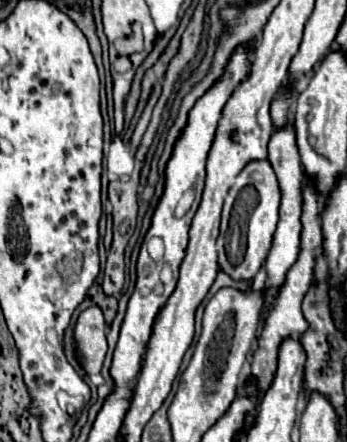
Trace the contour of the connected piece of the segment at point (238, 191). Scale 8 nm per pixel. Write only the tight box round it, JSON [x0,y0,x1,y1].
[219,160,281,280]

